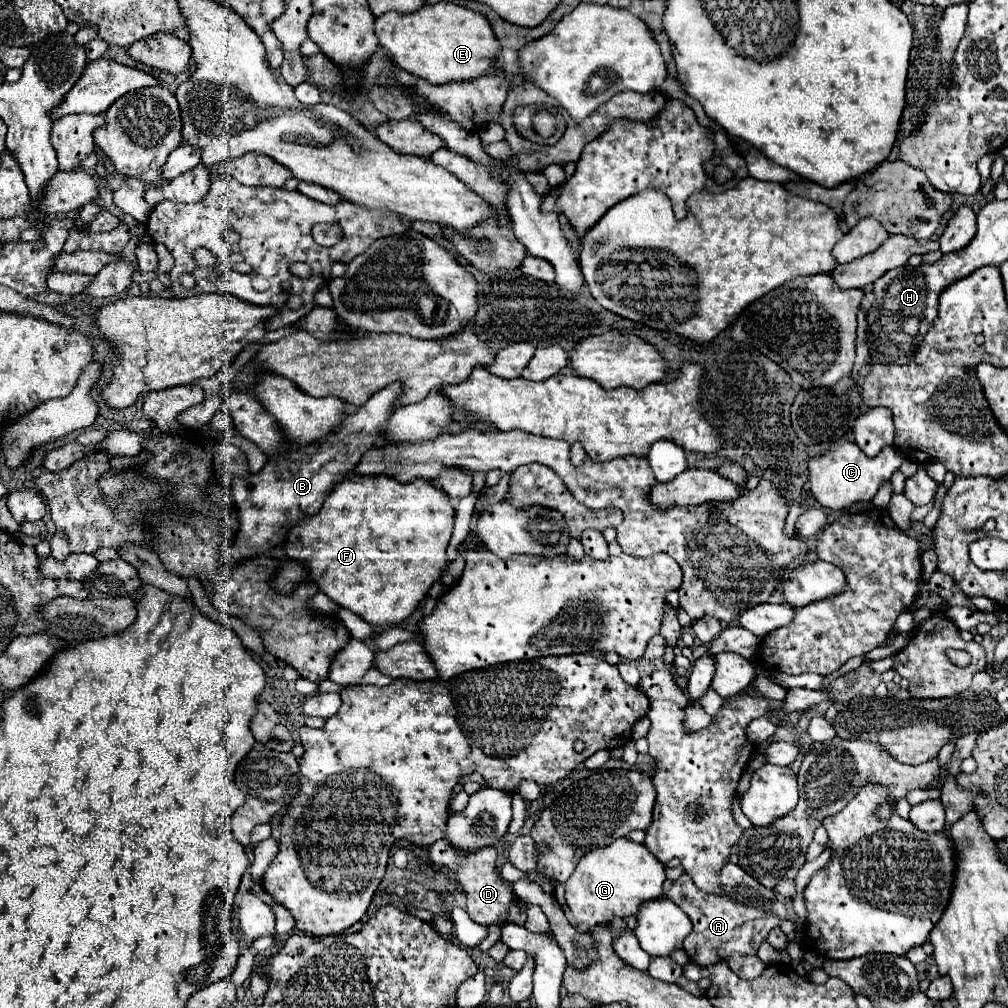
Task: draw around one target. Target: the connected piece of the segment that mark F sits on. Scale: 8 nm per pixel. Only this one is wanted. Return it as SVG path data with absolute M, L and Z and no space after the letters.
M352 474L350 478L342 480L340 484L336 484L332 488L332 492L328 494L328 498L324 500L322 508L318 514L314 516L304 516L302 520L298 520L296 526L292 526L288 530L288 536L286 536L286 554L288 558L294 558L294 560L302 560L308 568L310 568L310 576L308 580L314 580L320 590L324 594L328 594L336 604L340 604L342 608L348 608L352 610L354 614L362 616L366 622L372 622L372 626L386 626L386 624L398 624L402 622L404 618L408 618L412 614L412 610L418 606L418 602L428 594L430 586L440 578L440 572L446 568L448 564L448 558L446 558L446 548L448 548L448 542L452 538L452 528L454 528L454 518L456 518L456 510L452 508L452 502L450 498L446 496L446 492L442 492L440 488L436 488L434 484L430 484L428 480L412 480L408 484L402 484L398 482L396 478L392 476L366 476L366 474Z

